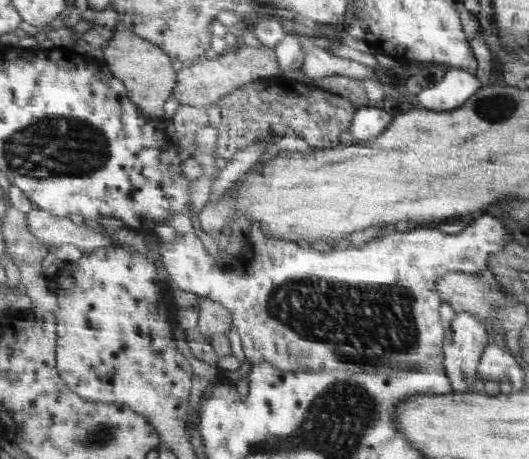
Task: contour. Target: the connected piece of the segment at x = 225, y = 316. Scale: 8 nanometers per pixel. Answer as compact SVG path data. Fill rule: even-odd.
M199 298L197 308L199 308L199 330L205 334L205 338L233 332L233 316L227 310L227 306L209 298Z

